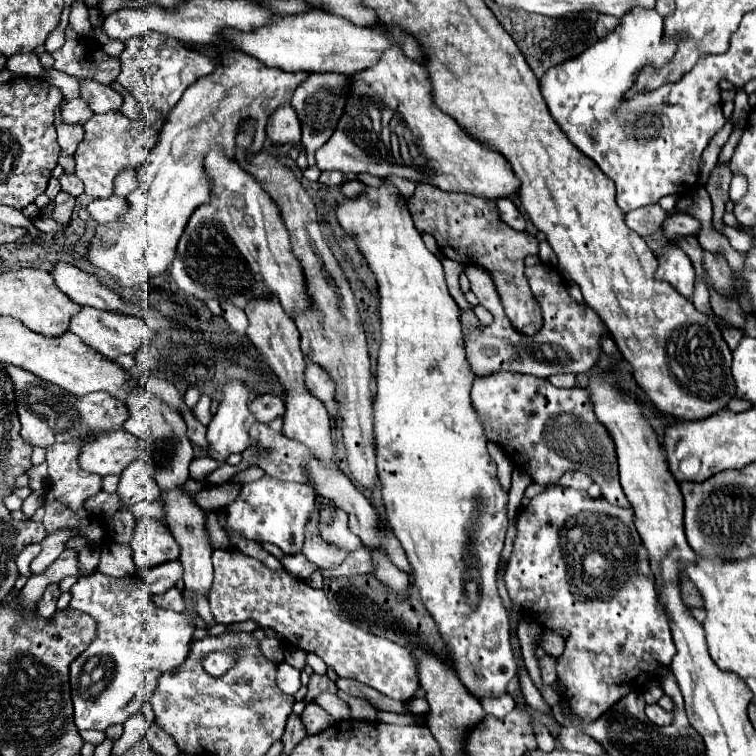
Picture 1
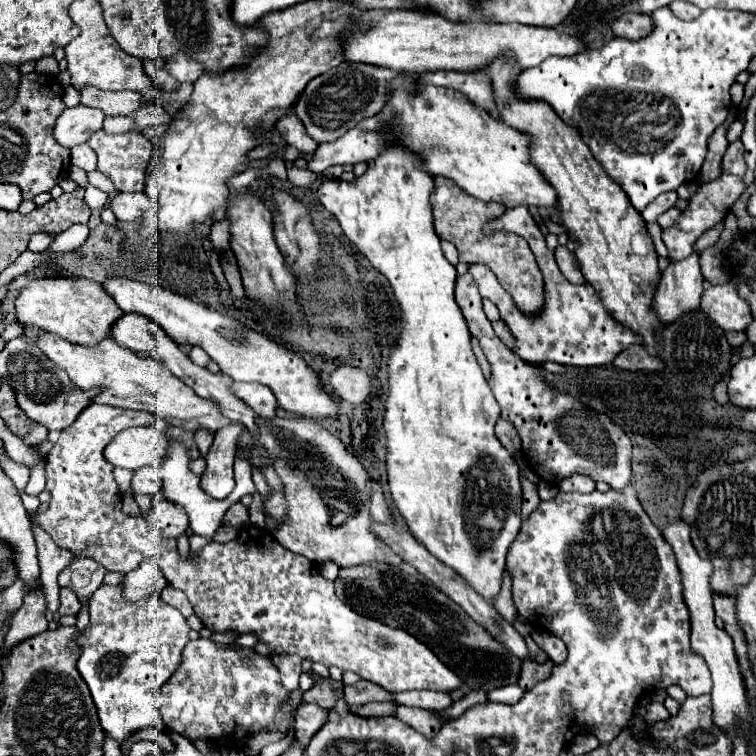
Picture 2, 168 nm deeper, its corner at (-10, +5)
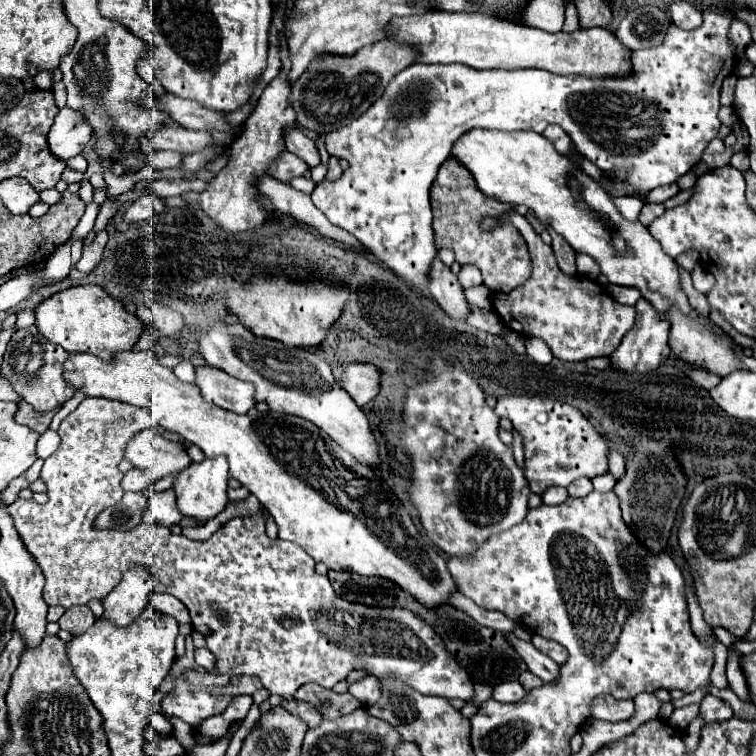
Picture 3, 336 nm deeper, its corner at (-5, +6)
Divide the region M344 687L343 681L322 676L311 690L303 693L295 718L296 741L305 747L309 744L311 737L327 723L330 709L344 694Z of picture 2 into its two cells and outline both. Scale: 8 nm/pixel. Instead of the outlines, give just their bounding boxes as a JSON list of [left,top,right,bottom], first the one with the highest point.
[[302,678,344,709],[295,703,330,746]]

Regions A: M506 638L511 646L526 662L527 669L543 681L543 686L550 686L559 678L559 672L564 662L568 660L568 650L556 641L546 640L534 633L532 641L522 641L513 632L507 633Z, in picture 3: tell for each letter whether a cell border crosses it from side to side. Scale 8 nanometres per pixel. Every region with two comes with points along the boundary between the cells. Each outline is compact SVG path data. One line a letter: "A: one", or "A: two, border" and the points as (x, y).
A: two, border (531, 641), (540, 651), (547, 654), (560, 666)

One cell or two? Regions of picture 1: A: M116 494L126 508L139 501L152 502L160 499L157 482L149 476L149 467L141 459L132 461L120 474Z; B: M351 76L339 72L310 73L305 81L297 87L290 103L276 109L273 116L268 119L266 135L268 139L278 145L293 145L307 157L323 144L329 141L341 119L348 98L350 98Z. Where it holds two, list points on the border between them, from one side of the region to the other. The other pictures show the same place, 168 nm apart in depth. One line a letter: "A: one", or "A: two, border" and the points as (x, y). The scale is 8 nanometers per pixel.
A: one
B: two, border (290, 103), (300, 124), (301, 144), (305, 152)

